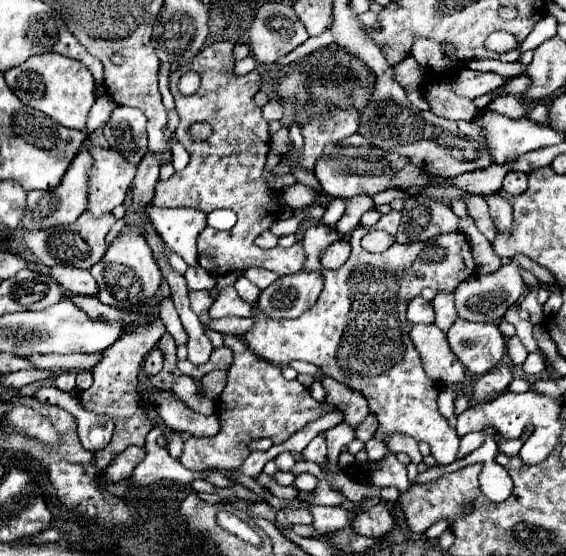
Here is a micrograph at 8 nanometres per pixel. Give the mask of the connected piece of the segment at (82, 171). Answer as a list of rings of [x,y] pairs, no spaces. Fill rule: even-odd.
[[[88,140],[82,146],[82,152],[74,156],[70,168],[66,170],[66,176],[62,178],[62,184],[58,188],[52,188],[50,192],[38,192],[32,190],[28,192],[28,206],[22,218],[22,228],[36,230],[36,228],[52,228],[60,224],[72,224],[88,204],[88,180],[90,180],[90,168],[92,168],[92,156],[88,152]]]

